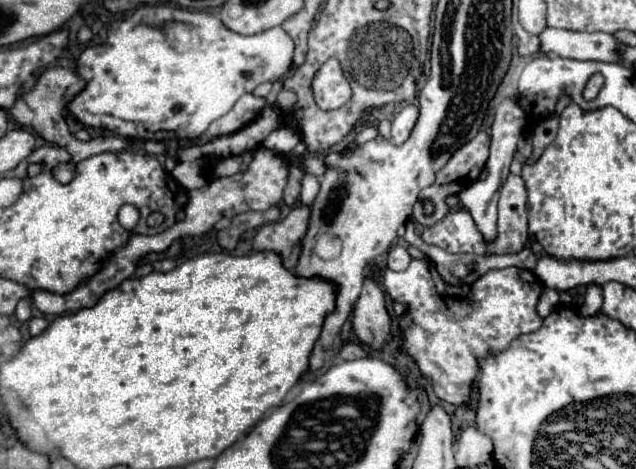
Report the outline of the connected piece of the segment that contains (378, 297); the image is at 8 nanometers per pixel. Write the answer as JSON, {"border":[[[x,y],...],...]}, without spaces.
{"border":[[[365,278],[363,282],[363,292],[355,304],[351,326],[359,340],[373,350],[379,350],[389,340],[391,318],[385,308],[383,292],[373,278]]]}

